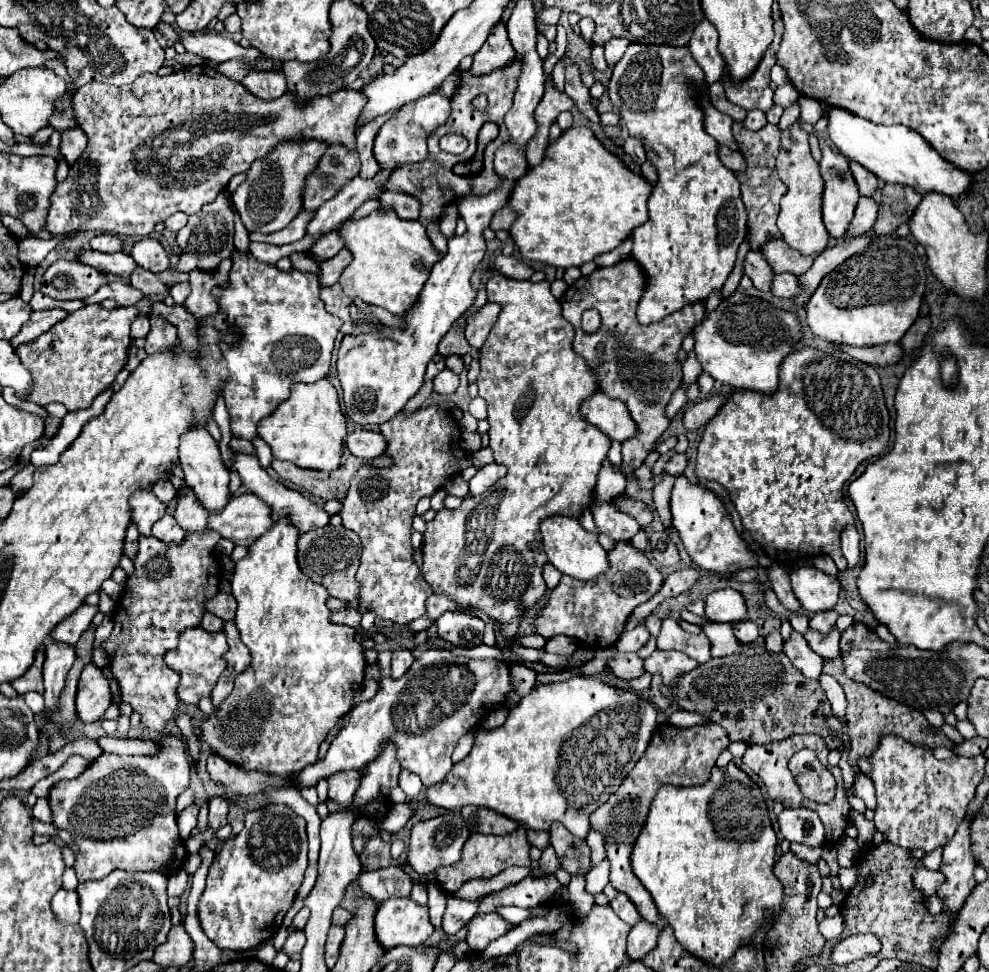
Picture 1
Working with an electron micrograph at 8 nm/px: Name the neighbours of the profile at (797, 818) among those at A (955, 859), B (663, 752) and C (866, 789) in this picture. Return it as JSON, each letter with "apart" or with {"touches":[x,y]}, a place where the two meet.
{"A":"apart","B":"apart","C":"apart"}

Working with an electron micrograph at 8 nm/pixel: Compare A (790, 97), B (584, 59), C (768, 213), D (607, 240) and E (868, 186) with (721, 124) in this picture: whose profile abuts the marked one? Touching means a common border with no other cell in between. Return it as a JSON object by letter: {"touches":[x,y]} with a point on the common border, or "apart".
{"A":"apart","B":"apart","C":{"touches":[734,138]},"D":"apart","E":"apart"}

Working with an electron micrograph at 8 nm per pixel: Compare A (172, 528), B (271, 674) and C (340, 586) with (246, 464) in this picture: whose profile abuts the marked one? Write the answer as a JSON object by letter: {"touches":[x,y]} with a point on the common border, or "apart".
{"A":"apart","B":{"touches":[291,522]},"C":{"touches":[314,528]}}

